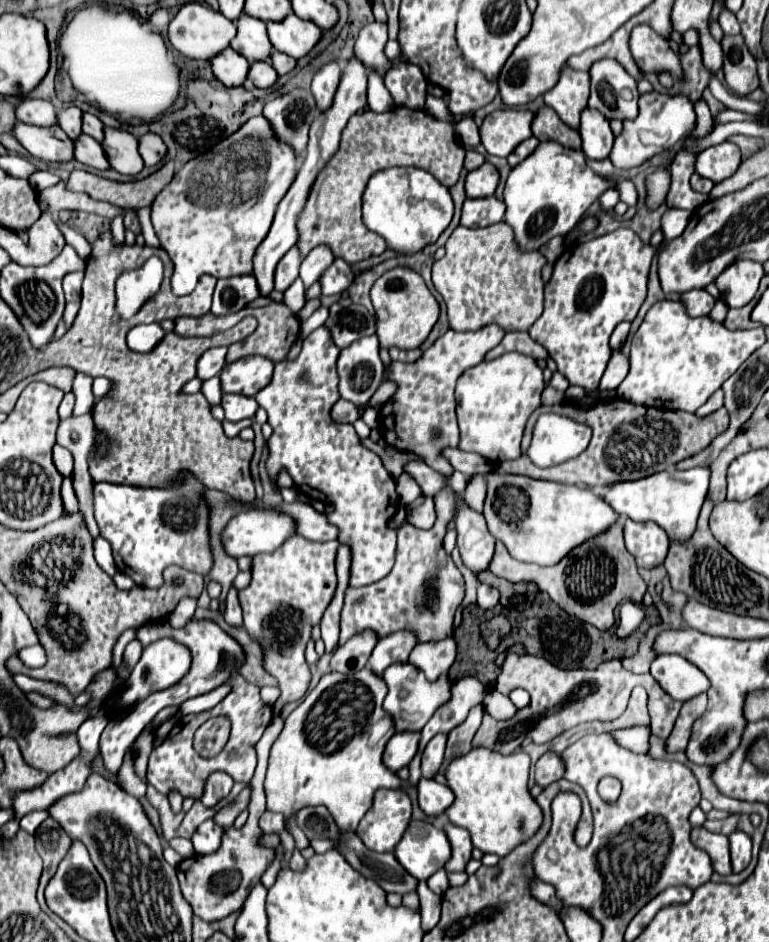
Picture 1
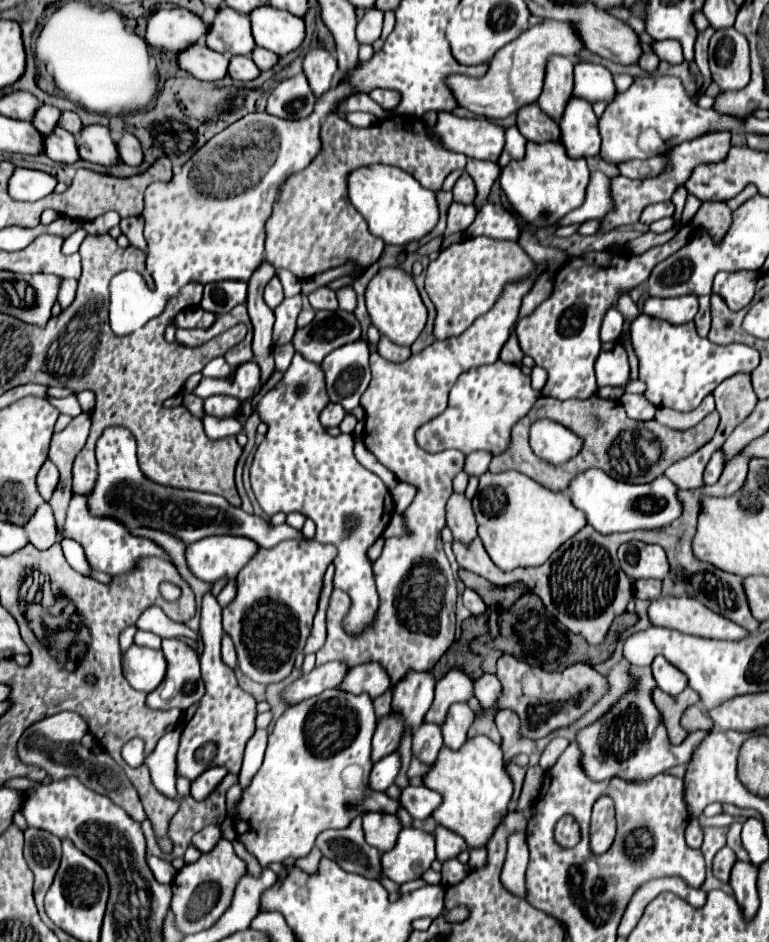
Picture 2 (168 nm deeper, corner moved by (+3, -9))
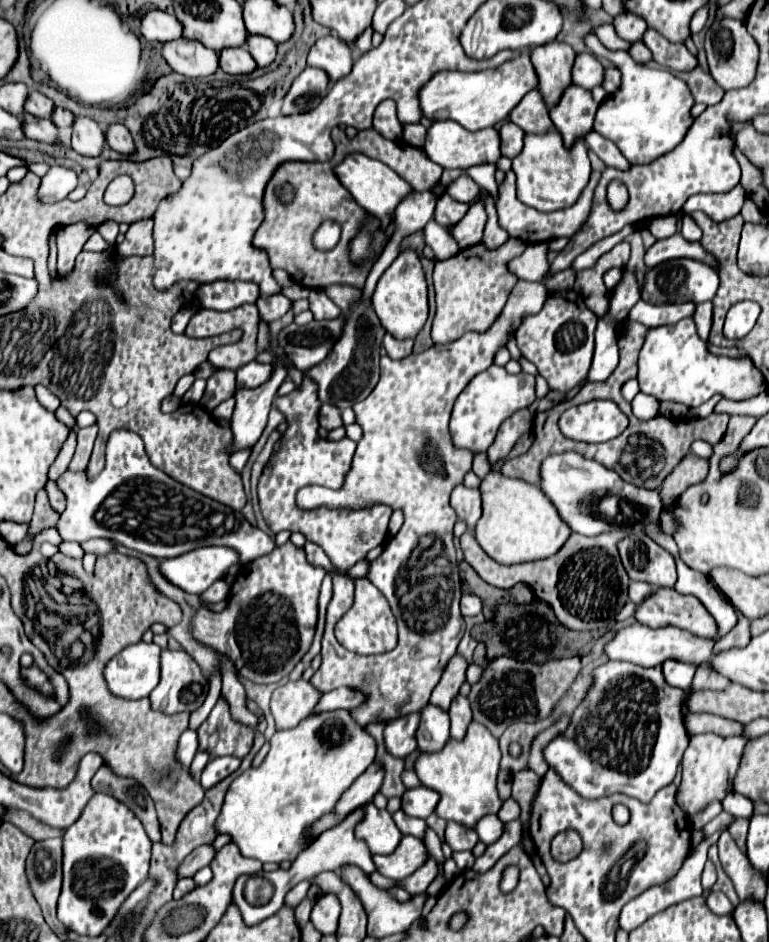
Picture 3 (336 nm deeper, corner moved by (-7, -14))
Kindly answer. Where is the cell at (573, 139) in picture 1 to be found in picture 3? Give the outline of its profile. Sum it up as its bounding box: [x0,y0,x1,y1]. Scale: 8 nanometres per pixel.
[510,90,554,134]

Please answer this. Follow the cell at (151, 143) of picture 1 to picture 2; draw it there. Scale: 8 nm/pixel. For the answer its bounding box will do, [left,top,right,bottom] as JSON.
[116,133,142,165]

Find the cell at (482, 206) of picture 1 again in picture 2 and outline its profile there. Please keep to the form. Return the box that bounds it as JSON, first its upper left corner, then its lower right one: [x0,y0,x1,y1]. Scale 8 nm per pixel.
[446,203,476,233]

